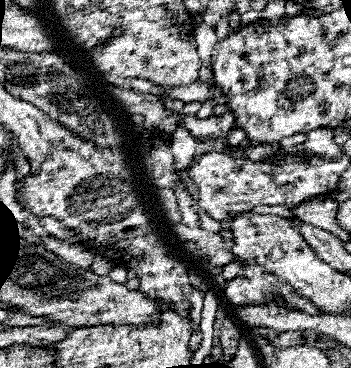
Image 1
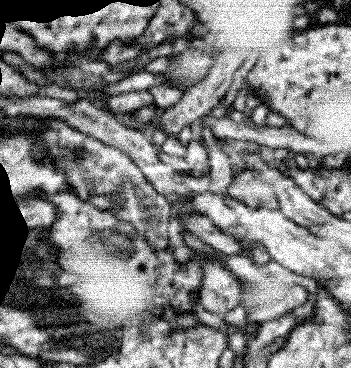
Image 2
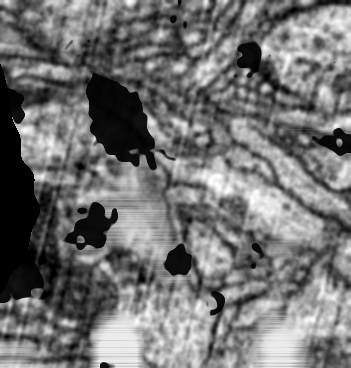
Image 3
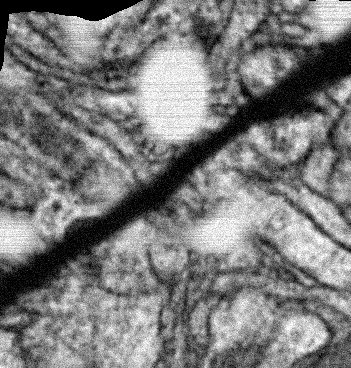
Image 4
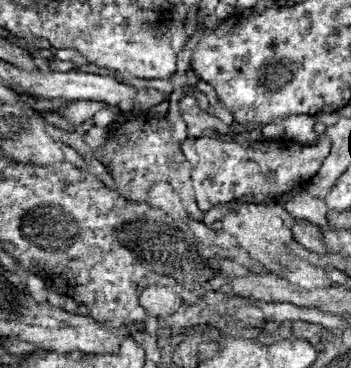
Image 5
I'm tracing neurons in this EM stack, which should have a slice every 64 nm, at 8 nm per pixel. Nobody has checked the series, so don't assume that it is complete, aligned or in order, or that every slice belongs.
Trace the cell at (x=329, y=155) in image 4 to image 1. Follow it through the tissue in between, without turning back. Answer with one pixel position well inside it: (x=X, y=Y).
(x=321, y=211)

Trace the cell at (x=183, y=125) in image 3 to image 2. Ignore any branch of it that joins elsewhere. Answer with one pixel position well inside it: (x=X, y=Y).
(x=172, y=148)

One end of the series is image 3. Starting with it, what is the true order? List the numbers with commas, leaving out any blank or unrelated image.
3, 2, 4, 1, 5

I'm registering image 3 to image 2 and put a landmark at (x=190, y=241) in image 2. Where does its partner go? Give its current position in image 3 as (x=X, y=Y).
(x=188, y=212)

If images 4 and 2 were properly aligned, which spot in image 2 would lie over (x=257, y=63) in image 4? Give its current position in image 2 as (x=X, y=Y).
(x=264, y=63)

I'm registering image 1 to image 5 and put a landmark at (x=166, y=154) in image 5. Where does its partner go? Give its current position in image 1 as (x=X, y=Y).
(x=173, y=169)

